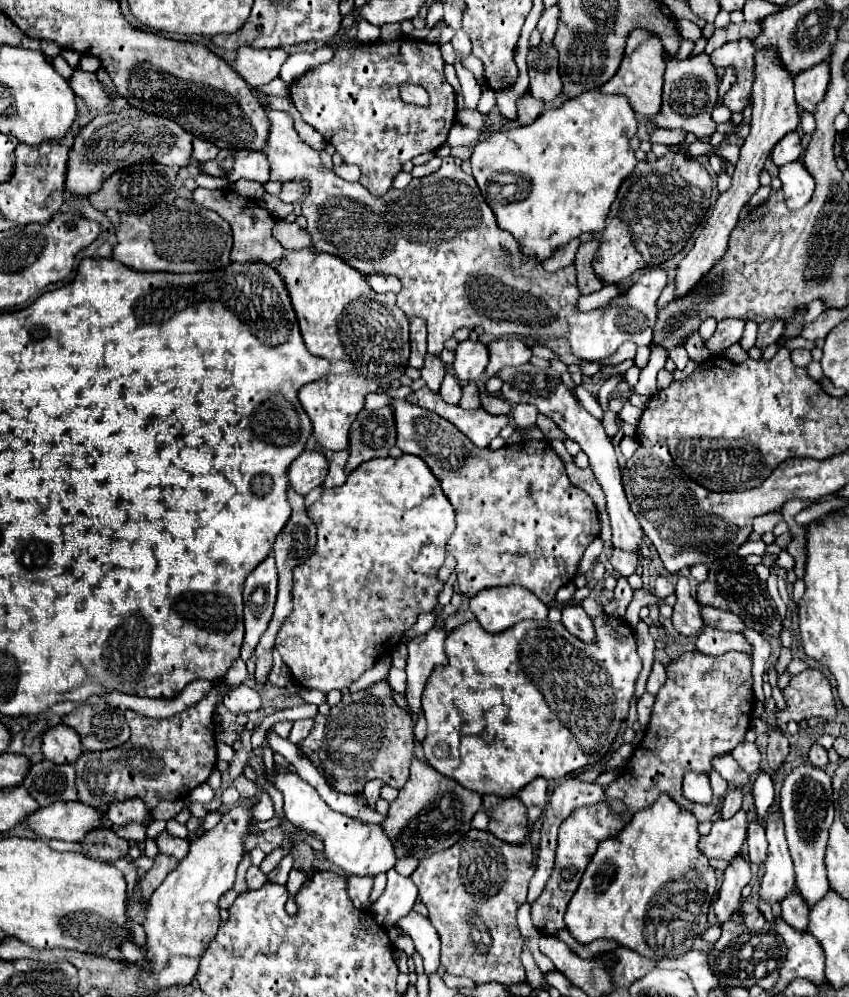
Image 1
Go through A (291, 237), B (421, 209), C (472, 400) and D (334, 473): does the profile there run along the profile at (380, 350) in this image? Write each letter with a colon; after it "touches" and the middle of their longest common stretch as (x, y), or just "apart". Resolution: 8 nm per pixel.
A: touches (298, 250)
B: touches (340, 259)
C: apart
D: touches (339, 450)

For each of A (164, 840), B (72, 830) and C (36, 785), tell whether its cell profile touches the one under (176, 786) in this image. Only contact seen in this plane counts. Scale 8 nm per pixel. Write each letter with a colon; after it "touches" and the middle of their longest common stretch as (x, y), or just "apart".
A: apart
B: touches (91, 806)
C: touches (75, 781)

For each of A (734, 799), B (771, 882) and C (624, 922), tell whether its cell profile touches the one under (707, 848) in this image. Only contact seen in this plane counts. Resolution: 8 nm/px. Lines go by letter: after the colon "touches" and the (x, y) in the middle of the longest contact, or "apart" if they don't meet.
A: touches (731, 816)
B: apart
C: touches (700, 851)

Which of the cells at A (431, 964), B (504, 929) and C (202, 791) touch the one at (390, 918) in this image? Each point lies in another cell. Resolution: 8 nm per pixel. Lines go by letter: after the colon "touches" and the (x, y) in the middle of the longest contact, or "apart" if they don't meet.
A: touches (403, 916)
B: touches (414, 884)
C: apart

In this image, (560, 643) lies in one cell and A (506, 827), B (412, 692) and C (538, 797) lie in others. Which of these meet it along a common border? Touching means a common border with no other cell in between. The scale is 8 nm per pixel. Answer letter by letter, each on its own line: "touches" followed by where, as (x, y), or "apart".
A: touches (499, 796)
B: touches (433, 670)
C: touches (532, 780)

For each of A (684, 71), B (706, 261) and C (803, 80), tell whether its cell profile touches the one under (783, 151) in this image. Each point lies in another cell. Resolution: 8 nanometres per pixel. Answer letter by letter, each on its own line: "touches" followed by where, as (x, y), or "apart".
A: apart
B: touches (780, 139)
C: apart

